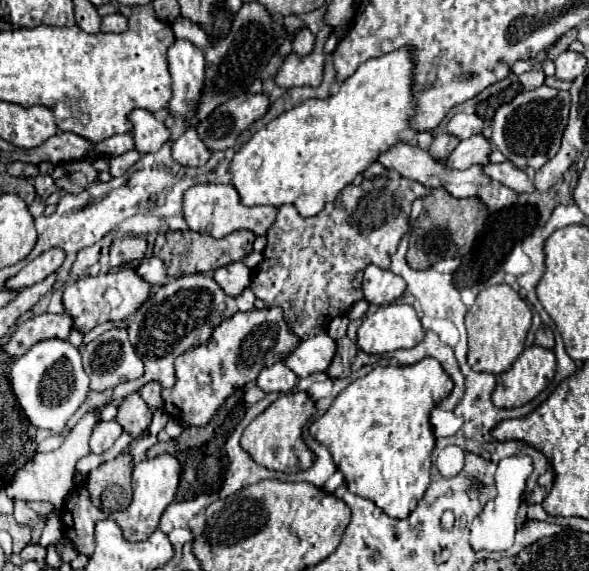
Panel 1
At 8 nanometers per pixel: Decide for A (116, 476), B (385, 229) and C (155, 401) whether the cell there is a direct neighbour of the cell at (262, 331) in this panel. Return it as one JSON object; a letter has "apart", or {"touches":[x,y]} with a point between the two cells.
{"A":"apart","B":{"touches":[284,321]},"C":{"touches":[161,398]}}

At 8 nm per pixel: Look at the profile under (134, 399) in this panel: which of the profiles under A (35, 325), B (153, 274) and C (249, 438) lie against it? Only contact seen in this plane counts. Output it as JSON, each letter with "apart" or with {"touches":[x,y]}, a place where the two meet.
{"A":"apart","B":"apart","C":"apart"}

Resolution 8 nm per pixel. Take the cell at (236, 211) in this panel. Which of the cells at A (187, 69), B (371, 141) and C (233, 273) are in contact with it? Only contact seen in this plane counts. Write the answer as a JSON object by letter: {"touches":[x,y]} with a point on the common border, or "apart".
{"A":"apart","B":{"touches":[248,205]},"C":"apart"}

